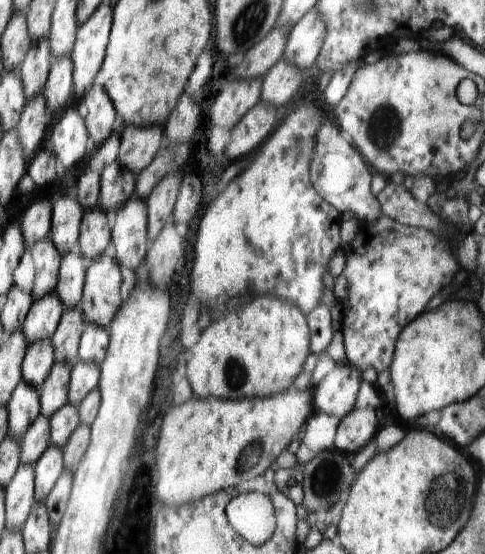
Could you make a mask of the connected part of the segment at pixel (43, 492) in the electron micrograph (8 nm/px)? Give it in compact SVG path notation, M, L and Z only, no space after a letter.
M51 444L42 460L36 464L37 476L37 496L38 502L47 502L50 494L58 484L62 474L66 472L65 467L65 450L60 446Z

